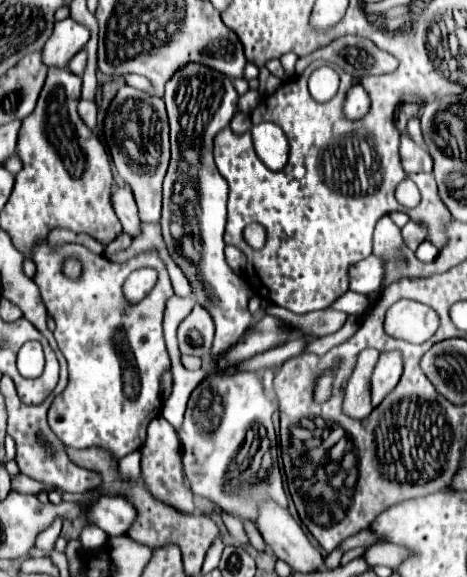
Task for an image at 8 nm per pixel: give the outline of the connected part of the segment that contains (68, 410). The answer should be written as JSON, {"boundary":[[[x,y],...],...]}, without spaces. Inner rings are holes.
{"boundary":[[[48,239],[36,241],[32,247],[32,261],[36,263],[36,285],[40,289],[42,301],[48,309],[48,313],[56,321],[54,337],[58,343],[58,349],[68,361],[68,385],[66,389],[54,397],[50,411],[48,411],[48,423],[52,425],[52,431],[64,441],[64,445],[74,447],[74,449],[86,449],[92,445],[100,445],[116,457],[124,457],[134,449],[140,449],[147,435],[148,423],[160,415],[162,411],[162,375],[164,371],[170,369],[170,355],[164,343],[164,329],[162,329],[162,319],[164,319],[164,309],[166,301],[174,295],[170,277],[166,271],[164,261],[158,257],[158,251],[144,251],[138,253],[136,257],[124,261],[124,263],[112,263],[104,255],[96,255],[88,251],[82,245],[50,245]],[[66,257],[80,257],[84,263],[84,271],[80,279],[70,281],[60,273],[60,263]],[[140,267],[150,267],[158,271],[158,283],[154,289],[138,303],[130,303],[124,297],[122,285],[128,279],[128,275]]]}

